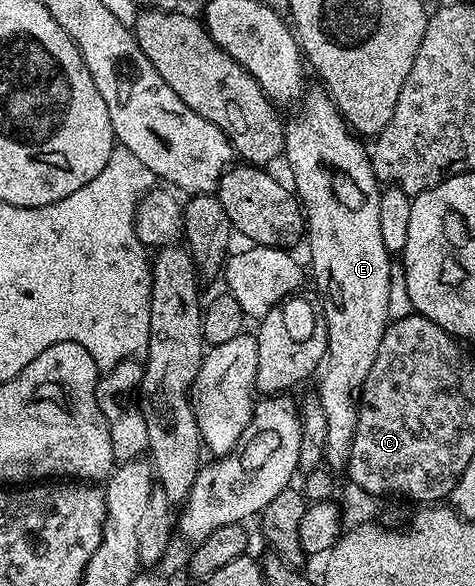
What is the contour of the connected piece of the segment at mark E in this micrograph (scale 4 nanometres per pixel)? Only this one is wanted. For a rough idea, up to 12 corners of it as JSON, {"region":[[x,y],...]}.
{"region":[[323,88],[284,126],[328,351],[324,461],[348,464],[390,324],[382,185]]}

